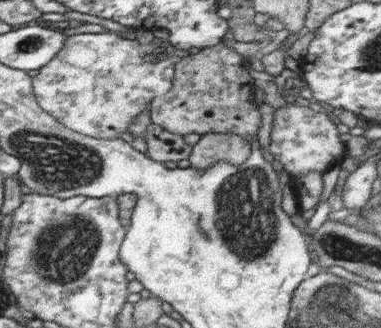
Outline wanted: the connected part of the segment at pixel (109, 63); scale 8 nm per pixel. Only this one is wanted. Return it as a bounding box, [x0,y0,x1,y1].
[32,32,175,138]

